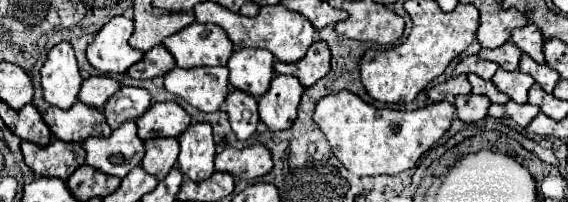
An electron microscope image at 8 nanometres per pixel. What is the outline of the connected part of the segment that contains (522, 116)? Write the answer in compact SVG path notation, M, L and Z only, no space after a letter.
M508 101L506 105L500 107L500 111L502 111L506 117L514 119L520 127L526 127L526 125L540 113L538 107L534 107L534 105L530 105L530 103L526 103L526 105L518 105L516 101Z

